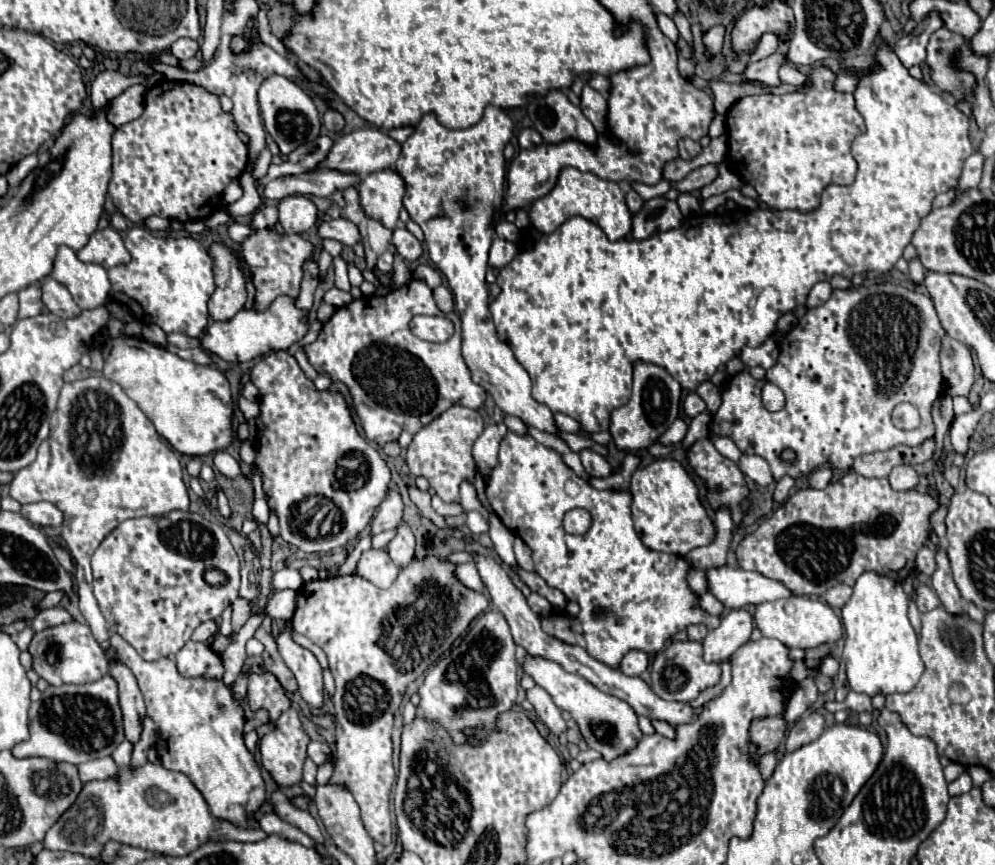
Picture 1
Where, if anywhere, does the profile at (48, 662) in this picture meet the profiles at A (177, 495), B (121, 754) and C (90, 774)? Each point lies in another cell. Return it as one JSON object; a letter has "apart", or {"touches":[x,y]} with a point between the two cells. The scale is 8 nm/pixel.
{"A":{"touches":[94,637]},"B":"apart","C":"apart"}

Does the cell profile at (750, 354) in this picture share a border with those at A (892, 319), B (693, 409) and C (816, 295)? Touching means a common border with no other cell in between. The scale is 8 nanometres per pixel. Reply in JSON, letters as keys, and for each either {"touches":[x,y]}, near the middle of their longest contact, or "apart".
{"A":{"touches":[776,359]},"B":"apart","C":"apart"}

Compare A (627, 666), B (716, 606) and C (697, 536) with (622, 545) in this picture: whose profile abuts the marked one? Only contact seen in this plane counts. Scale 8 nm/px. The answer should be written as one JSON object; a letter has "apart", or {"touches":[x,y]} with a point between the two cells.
{"A":{"touches":[633,649]},"B":{"touches":[707,611]},"C":{"touches":[639,536]}}

